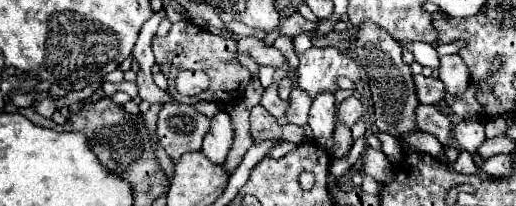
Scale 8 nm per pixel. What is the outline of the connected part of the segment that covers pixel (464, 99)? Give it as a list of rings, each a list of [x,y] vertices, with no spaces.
[[[470,81],[468,89],[456,97],[456,95],[446,95],[446,103],[450,107],[450,111],[460,117],[460,119],[472,119],[472,117],[480,117],[482,115],[482,105],[478,103],[476,99],[476,93],[478,93],[478,85]]]

